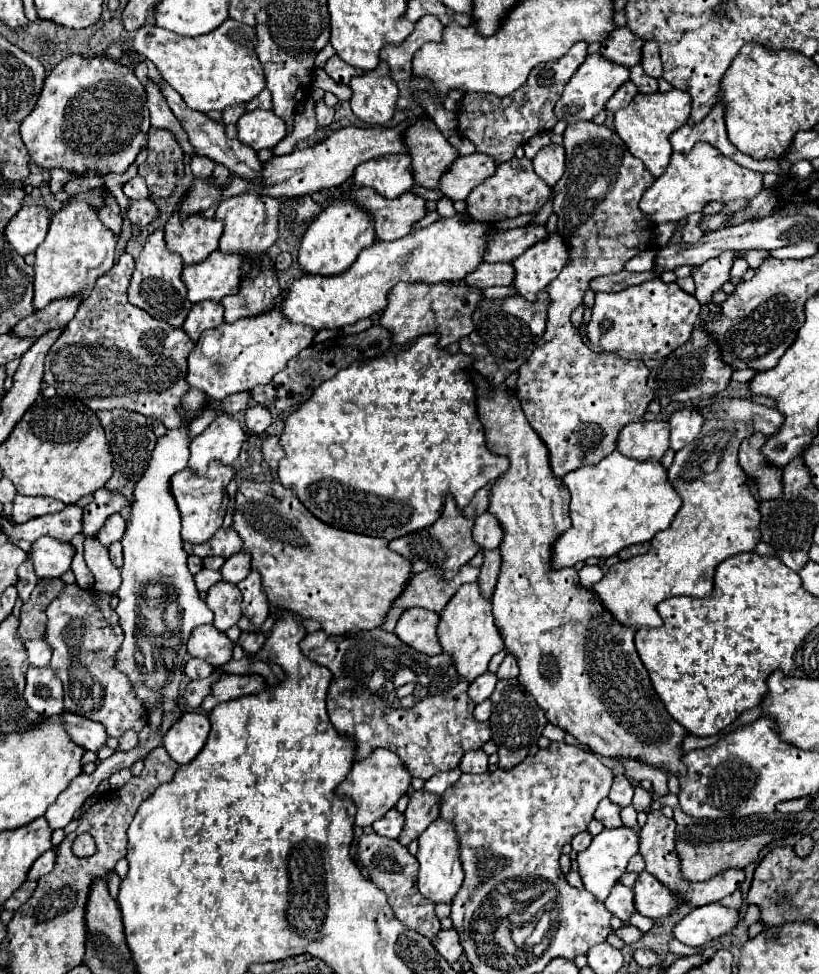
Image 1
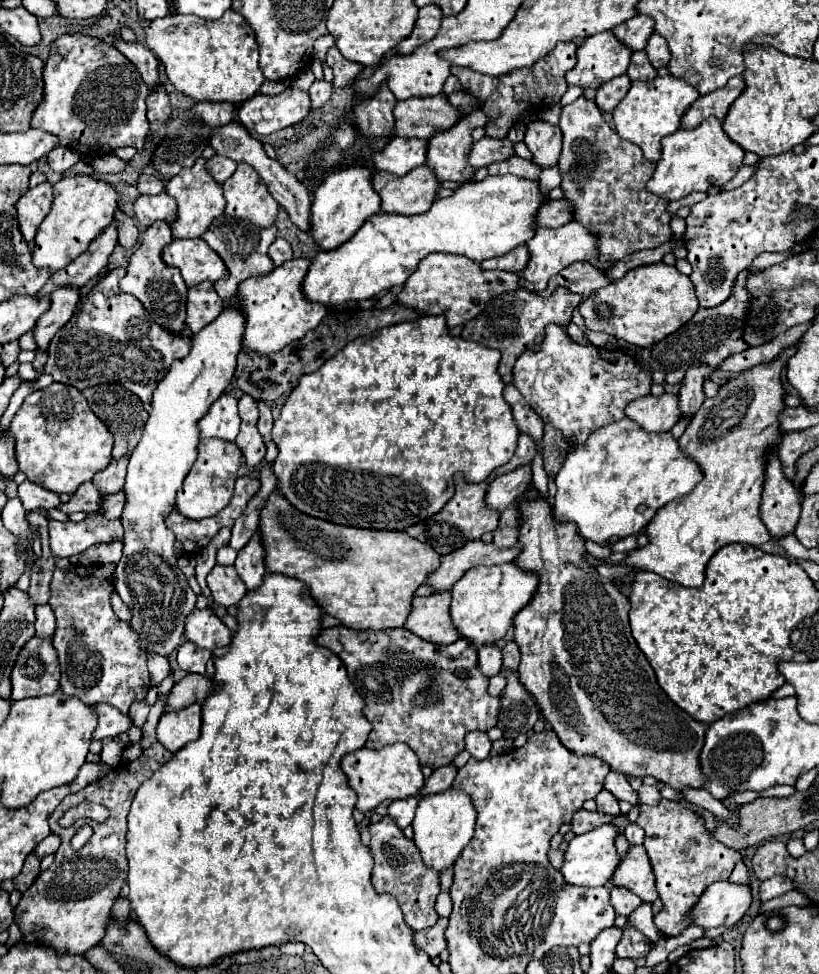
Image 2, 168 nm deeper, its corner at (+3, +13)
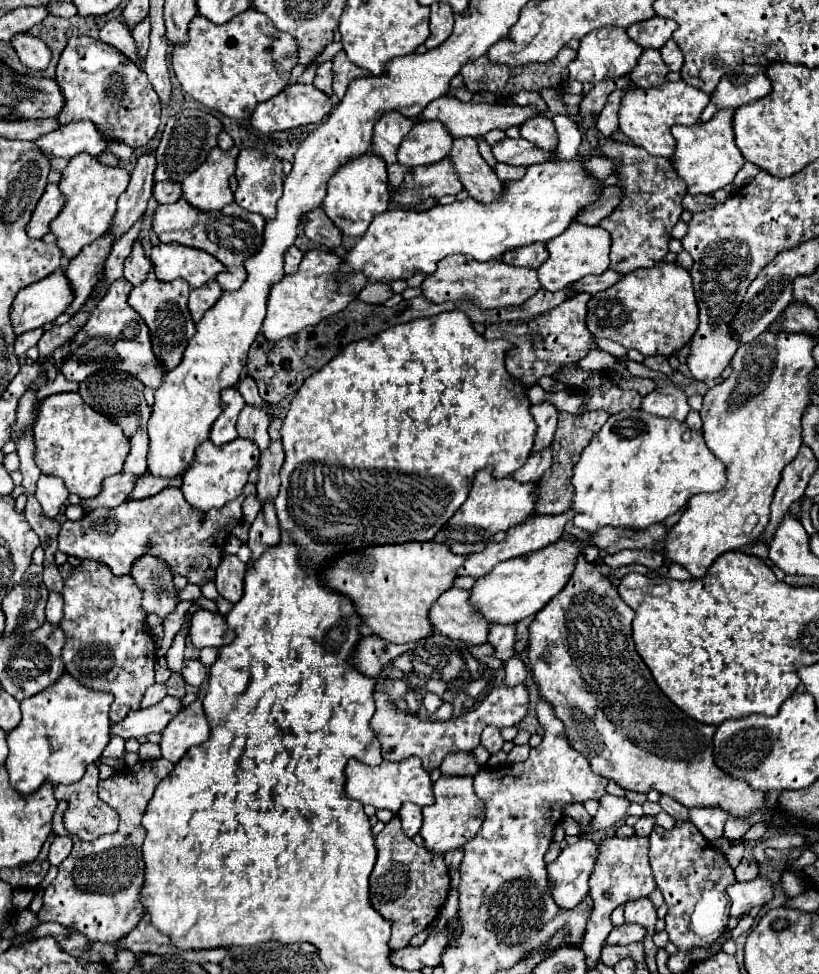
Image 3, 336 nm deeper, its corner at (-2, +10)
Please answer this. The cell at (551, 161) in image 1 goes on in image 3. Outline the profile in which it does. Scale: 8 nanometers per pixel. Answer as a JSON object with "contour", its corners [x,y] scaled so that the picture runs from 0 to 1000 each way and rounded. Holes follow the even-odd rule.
{"contour":[[[651,120],[643,122],[636,128],[636,141],[651,147],[653,151],[663,155],[678,155],[680,153],[680,134],[675,130],[675,124],[668,120]]]}

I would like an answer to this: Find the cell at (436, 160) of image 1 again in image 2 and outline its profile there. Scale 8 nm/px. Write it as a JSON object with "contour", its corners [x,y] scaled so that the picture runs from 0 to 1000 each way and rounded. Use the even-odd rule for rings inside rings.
{"contour":[[[579,113],[576,117],[567,119],[562,127],[552,129],[549,133],[532,136],[525,142],[523,152],[523,170],[530,172],[537,187],[552,185],[559,189],[579,185],[579,172],[571,168],[571,156],[576,154],[576,131],[593,129],[596,119],[589,113]]]}

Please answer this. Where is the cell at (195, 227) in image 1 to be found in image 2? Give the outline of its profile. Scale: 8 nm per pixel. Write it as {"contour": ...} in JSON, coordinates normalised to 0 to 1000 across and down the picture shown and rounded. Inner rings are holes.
{"contour":[[[244,162],[234,172],[225,172],[203,189],[203,199],[217,207],[217,224],[210,228],[212,244],[242,244],[252,238],[254,230],[274,218],[276,205],[271,201],[271,189],[266,189],[252,175],[252,164]]]}

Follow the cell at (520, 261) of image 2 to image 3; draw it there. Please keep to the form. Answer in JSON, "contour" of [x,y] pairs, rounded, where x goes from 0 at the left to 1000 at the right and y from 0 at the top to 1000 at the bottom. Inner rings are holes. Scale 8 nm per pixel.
{"contour":[[[648,249],[646,254],[636,254],[636,258],[624,258],[624,260],[617,260],[612,264],[612,268],[626,272],[626,274],[643,274],[643,276],[656,276],[663,268],[665,268],[665,262],[670,262],[665,258],[665,252],[663,249]]]}

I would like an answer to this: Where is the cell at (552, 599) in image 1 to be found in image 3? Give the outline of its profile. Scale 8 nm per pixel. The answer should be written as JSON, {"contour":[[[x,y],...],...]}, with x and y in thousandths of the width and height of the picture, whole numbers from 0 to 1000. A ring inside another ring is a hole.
{"contour":[[[707,570],[692,601],[653,631],[651,640],[646,642],[643,675],[651,701],[658,707],[658,716],[668,720],[678,734],[687,740],[695,765],[714,775],[726,796],[741,798],[756,804],[761,810],[780,814],[802,810],[805,814],[827,820],[836,829],[880,829],[895,839],[915,837],[917,845],[934,841],[937,845],[958,849],[954,841],[944,841],[944,835],[937,835],[934,814],[919,812],[905,800],[890,800],[890,796],[885,796],[871,783],[868,755],[875,746],[844,738],[841,748],[841,734],[829,730],[802,705],[792,685],[775,666],[770,652],[773,633],[775,627],[761,619],[753,603],[748,603],[748,599],[729,586],[726,578],[719,578],[714,570]]]}

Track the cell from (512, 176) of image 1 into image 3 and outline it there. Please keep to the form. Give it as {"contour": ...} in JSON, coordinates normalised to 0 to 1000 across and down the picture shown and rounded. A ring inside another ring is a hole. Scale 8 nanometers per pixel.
{"contour":[[[607,167],[604,169],[604,178],[612,186],[624,186],[624,184],[636,184],[641,180],[641,171],[626,171],[619,167]]]}

